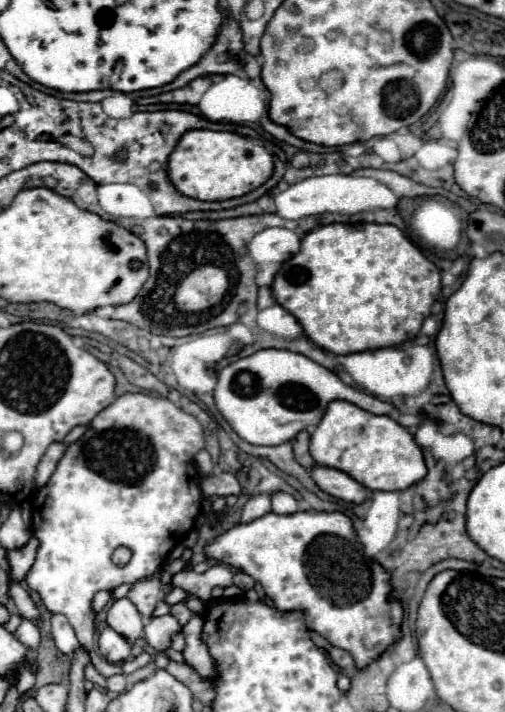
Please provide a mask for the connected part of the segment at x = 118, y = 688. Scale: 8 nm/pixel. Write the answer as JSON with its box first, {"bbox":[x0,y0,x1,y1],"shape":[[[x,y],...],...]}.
{"bbox":[106,674,126,694],"shape":[[[118,674],[118,676],[110,676],[108,682],[106,682],[106,690],[116,692],[116,694],[124,692],[124,690],[126,690],[126,678],[124,678],[122,674]]]}

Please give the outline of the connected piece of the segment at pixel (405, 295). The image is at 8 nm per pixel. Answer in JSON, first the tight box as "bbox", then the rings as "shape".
{"bbox":[272,224,440,354],"shape":[[[328,224],[328,226],[318,226],[316,230],[312,230],[310,234],[306,234],[302,238],[302,248],[298,254],[294,254],[294,258],[286,260],[278,274],[274,276],[272,282],[272,292],[276,302],[290,310],[290,314],[294,314],[294,318],[302,324],[304,334],[316,342],[320,348],[332,352],[332,354],[354,354],[354,352],[366,352],[366,350],[376,350],[376,348],[390,348],[390,346],[400,346],[402,342],[414,340],[416,334],[422,328],[424,318],[430,314],[430,308],[440,292],[440,270],[392,224]]]}

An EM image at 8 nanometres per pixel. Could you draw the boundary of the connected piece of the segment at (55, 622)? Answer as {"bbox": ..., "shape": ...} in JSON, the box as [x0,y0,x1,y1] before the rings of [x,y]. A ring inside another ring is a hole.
{"bbox":[50,614,80,654],"shape":[[[52,614],[50,624],[52,624],[52,638],[56,642],[56,648],[62,654],[72,654],[80,646],[80,642],[78,642],[68,618],[62,614]]]}

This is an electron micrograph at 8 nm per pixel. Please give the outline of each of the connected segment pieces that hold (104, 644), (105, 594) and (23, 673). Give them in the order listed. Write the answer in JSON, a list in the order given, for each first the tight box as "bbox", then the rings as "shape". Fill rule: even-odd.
[{"bbox":[100,628,130,664],"shape":[[[104,628],[100,634],[100,652],[108,662],[120,664],[124,660],[128,660],[130,656],[130,642],[126,638],[122,638],[120,634],[116,634],[112,628]]]},{"bbox":[92,590,112,614],"shape":[[[102,590],[102,592],[98,592],[96,596],[94,596],[94,602],[92,602],[92,612],[94,614],[98,614],[108,602],[112,600],[112,592],[108,592],[108,590]]]},{"bbox":[16,662,34,694],"shape":[[[28,662],[28,664],[22,664],[22,666],[20,666],[16,688],[18,688],[18,692],[20,692],[20,694],[24,694],[24,692],[28,692],[32,686],[34,686],[34,674],[32,674],[30,662]]]}]

